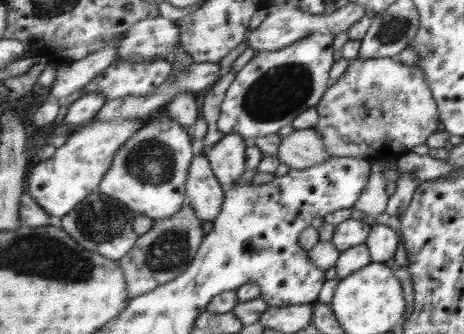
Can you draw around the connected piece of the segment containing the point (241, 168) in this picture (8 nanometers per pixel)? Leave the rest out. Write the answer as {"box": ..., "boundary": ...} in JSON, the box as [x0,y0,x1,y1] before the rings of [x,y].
{"box":[205,133,247,185],"boundary":[[[240,133],[224,135],[205,154],[221,185],[234,183],[246,170],[247,140]]]}

